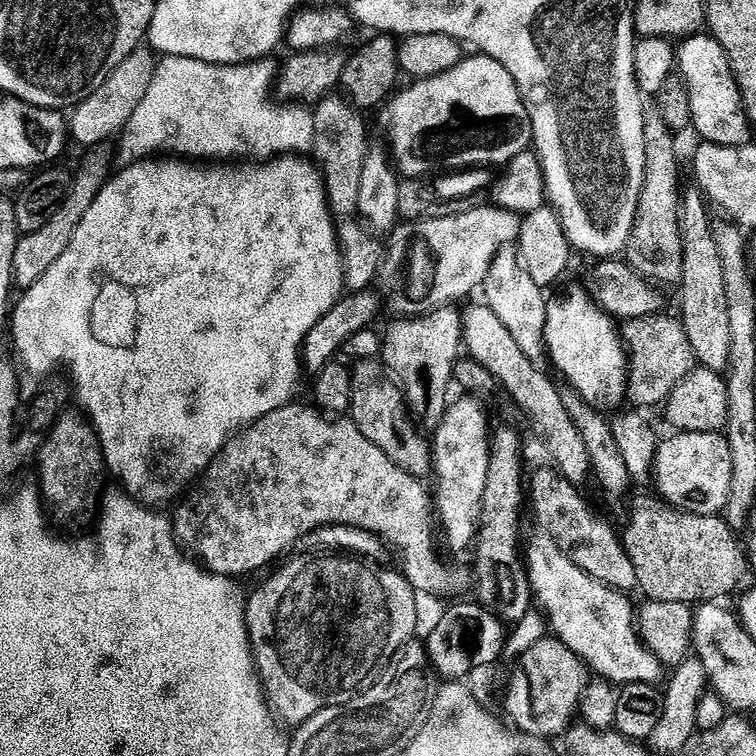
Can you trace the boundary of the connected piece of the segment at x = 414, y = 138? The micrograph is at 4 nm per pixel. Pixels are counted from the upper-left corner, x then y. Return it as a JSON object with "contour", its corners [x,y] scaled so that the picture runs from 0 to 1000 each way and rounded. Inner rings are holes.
{"contour":[[[639,71],[620,73],[590,98],[579,98],[567,106],[549,107],[544,114],[546,116],[537,118],[529,128],[525,126],[517,134],[516,201],[530,234],[565,234],[566,229],[561,222],[566,224],[566,217],[578,217],[582,225],[593,225],[598,217],[608,218],[611,225],[635,225],[640,222],[635,212],[648,212],[653,220],[671,220],[681,206],[705,194],[704,163],[693,132],[688,128],[683,104],[672,97],[669,87],[664,87],[653,77]]]}

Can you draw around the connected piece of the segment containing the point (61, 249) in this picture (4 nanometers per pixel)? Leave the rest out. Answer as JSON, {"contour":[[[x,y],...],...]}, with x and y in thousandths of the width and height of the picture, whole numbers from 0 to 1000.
{"contour":[[[127,193],[112,200],[116,202],[112,204],[111,213],[107,214],[106,224],[101,228],[101,234],[97,238],[94,234],[83,265],[69,279],[69,287],[61,294],[61,299],[56,299],[56,304],[33,307],[25,313],[26,319],[20,319],[16,329],[16,358],[20,374],[25,378],[28,376],[28,382],[41,381],[45,373],[56,368],[56,362],[61,362],[61,357],[66,357],[66,352],[71,352],[71,347],[77,347],[77,341],[82,341],[82,336],[87,336],[87,325],[93,325],[93,315],[98,315],[98,304],[103,304],[103,294],[114,288],[114,278],[124,272],[124,262],[130,262],[130,257],[149,231],[149,202],[147,206],[136,198],[136,194]]]}

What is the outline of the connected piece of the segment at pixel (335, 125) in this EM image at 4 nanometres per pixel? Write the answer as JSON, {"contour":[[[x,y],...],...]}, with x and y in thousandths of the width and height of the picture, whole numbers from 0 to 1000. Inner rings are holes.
{"contour":[[[444,124],[427,128],[414,147],[417,156],[417,188],[414,208],[422,217],[429,235],[430,254],[434,259],[435,275],[447,288],[472,284],[474,261],[479,237],[479,222],[489,200],[487,175],[467,139],[452,127]]]}

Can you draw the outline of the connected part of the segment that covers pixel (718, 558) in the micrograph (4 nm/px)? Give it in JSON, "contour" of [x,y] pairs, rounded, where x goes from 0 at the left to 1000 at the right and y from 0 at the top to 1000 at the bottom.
{"contour":[[[866,659],[868,661],[857,661],[853,667],[847,667],[836,677],[836,689],[831,693],[831,700],[823,704],[823,718],[827,728],[831,729],[833,743],[839,743],[839,754],[841,755],[841,770],[845,782],[860,794],[869,794],[870,796],[902,796],[903,799],[913,799],[925,802],[938,796],[951,795],[952,788],[963,788],[979,772],[979,765],[987,758],[987,741],[981,731],[981,722],[974,717],[976,712],[975,705],[968,701],[956,681],[947,683],[925,683],[921,679],[901,676],[890,671],[888,667],[880,664],[877,660]]]}

